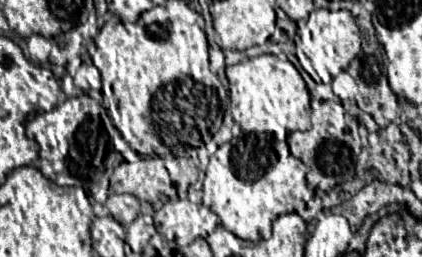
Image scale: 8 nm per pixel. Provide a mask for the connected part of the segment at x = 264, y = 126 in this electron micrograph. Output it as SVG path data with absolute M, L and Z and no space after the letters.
M261 54L235 66L227 66L227 80L233 120L245 132L267 132L287 140L295 130L310 129L311 106L307 84L285 56Z

